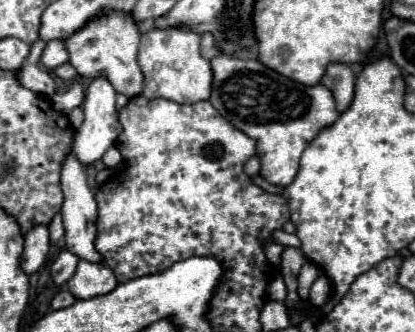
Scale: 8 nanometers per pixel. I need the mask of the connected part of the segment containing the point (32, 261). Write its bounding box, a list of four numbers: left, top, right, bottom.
[20,225,50,275]

